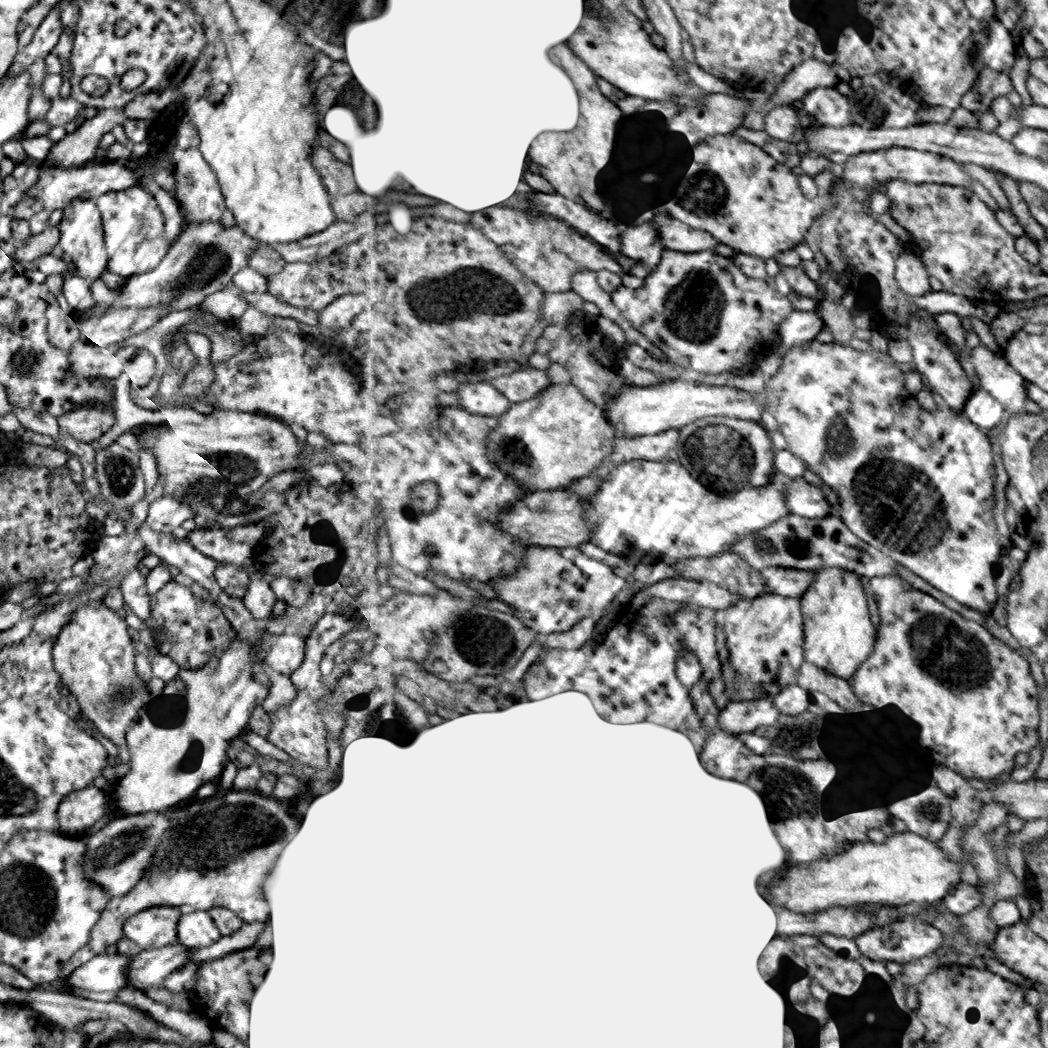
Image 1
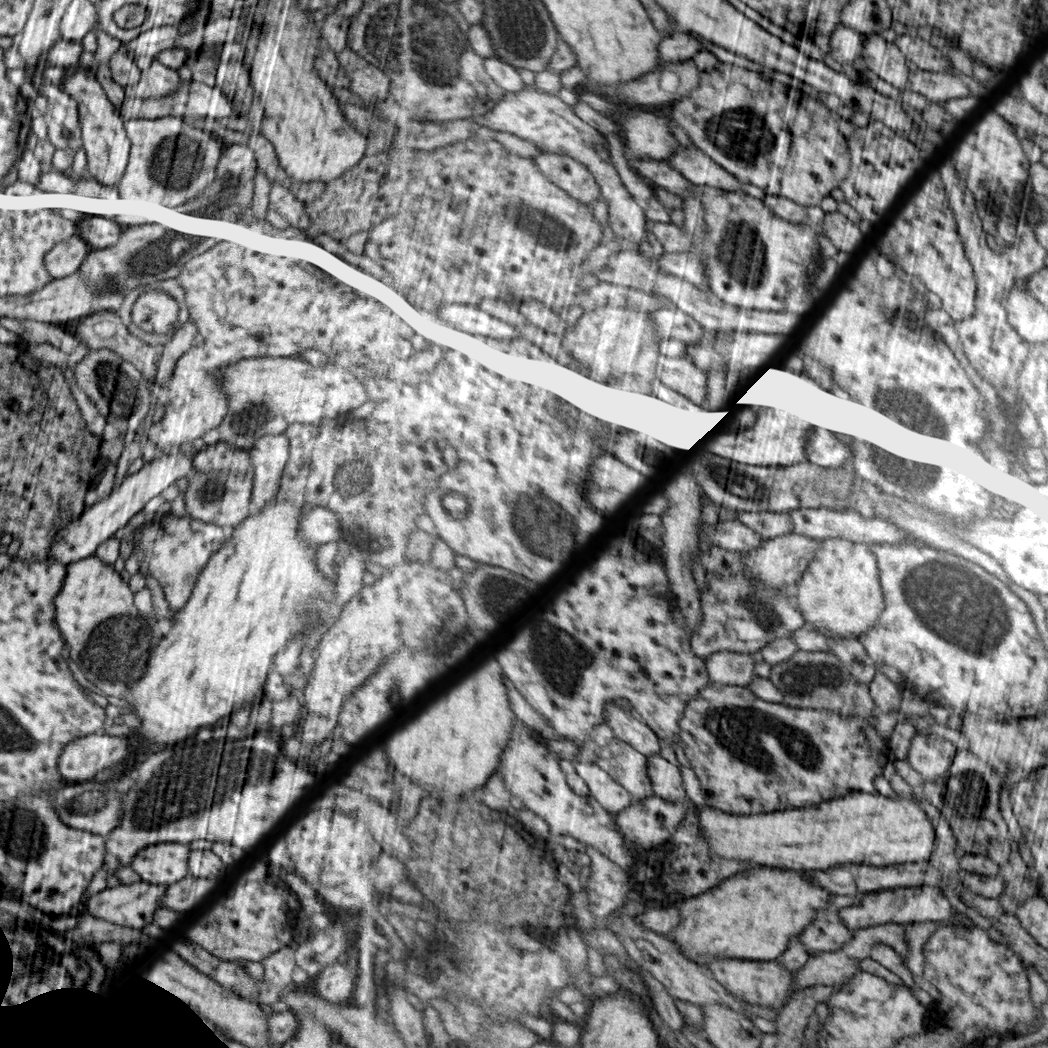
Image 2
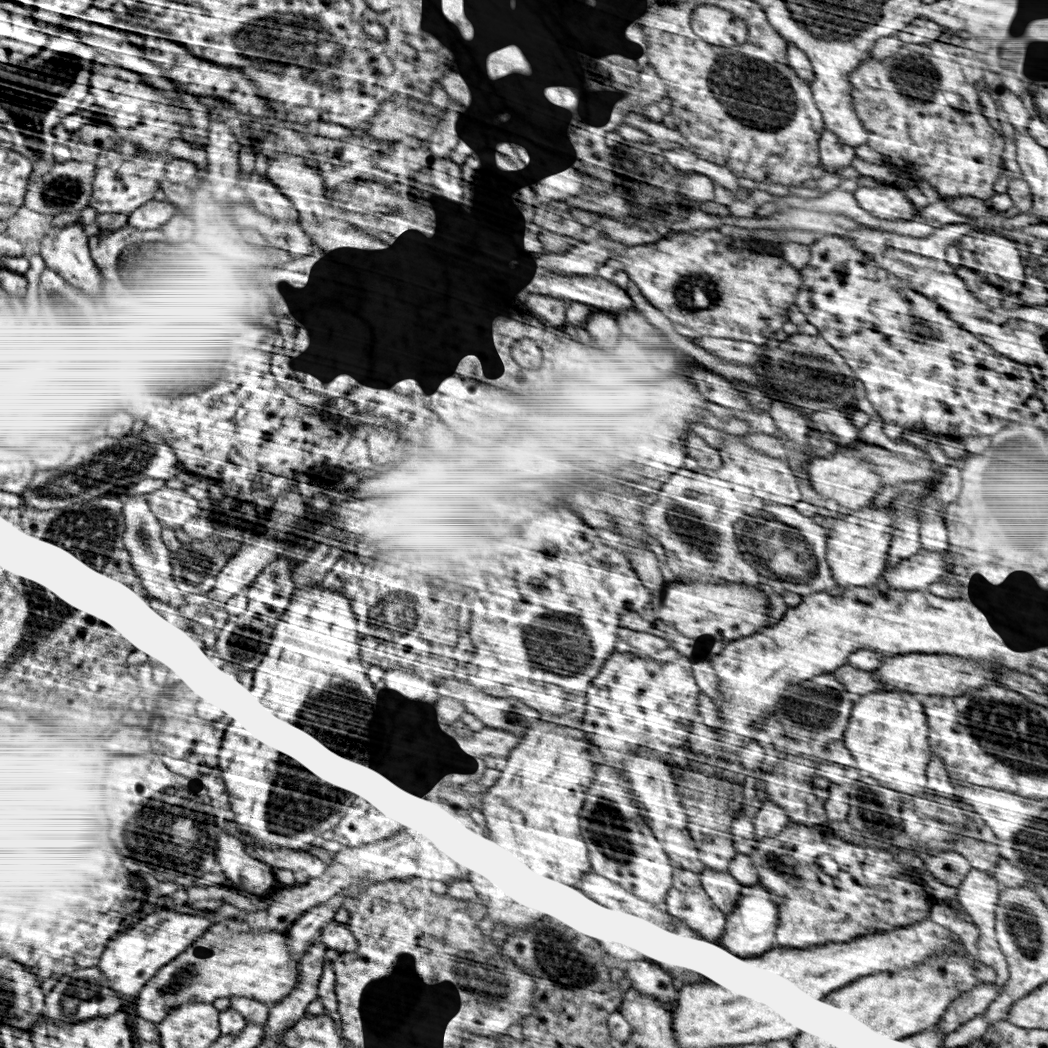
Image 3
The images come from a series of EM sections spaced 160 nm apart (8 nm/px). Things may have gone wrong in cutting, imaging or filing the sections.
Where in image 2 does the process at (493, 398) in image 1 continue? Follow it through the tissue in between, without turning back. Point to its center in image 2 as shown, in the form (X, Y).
(471, 319)

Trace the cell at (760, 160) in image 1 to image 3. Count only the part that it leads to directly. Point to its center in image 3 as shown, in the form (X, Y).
(696, 279)

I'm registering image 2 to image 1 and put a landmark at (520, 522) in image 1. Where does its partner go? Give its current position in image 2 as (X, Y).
(554, 490)

